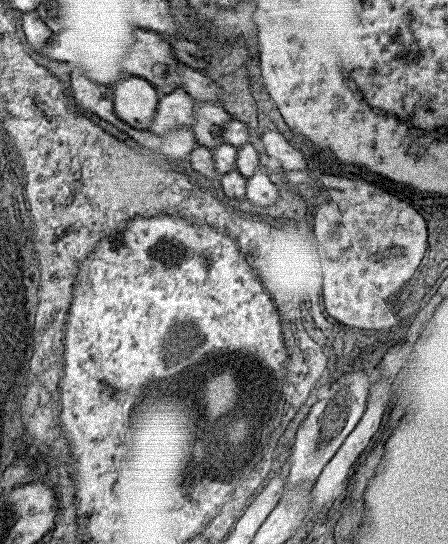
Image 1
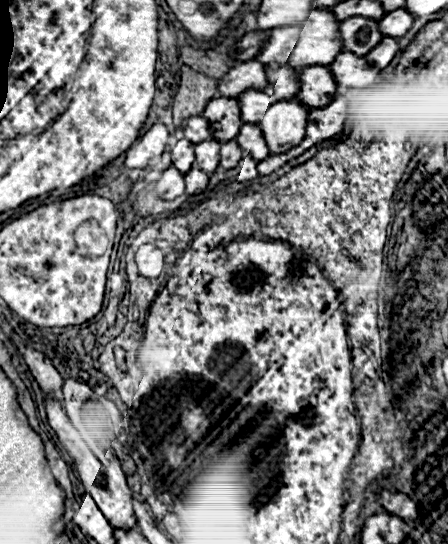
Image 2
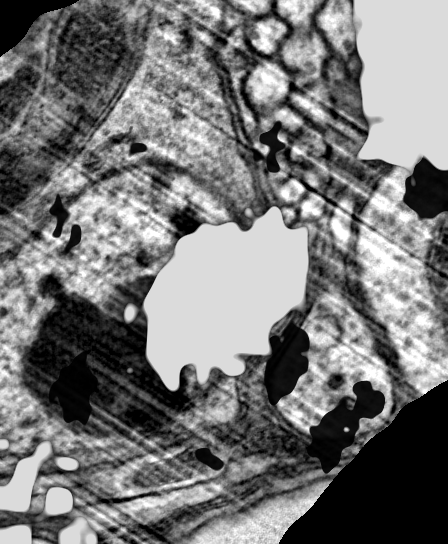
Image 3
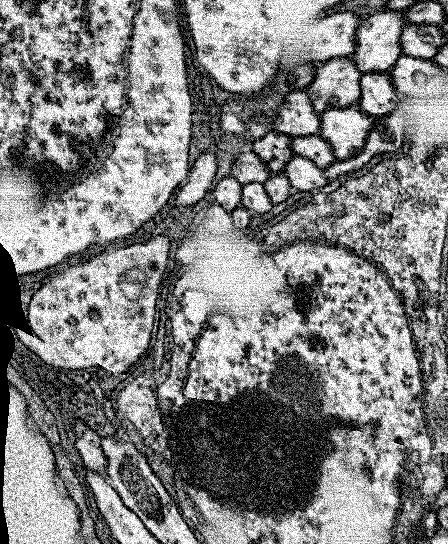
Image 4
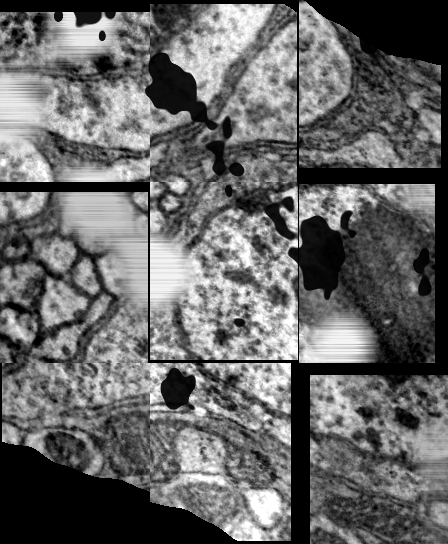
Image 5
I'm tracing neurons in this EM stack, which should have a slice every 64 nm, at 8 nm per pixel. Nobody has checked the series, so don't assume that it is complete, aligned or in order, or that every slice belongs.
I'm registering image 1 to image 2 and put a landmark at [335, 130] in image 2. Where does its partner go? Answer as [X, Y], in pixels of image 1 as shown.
[81, 104]

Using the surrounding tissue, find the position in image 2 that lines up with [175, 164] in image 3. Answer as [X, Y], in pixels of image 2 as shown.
[299, 243]

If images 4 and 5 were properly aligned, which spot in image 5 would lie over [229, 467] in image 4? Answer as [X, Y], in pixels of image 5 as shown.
[409, 274]

